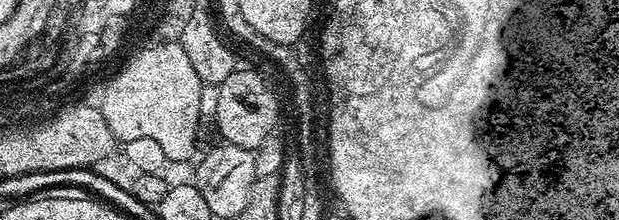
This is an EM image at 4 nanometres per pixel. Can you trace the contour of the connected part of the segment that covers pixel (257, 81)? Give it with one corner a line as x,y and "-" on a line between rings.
243,67
236,68
234,73
219,84
219,87
219,102
213,113
213,119
220,135
223,136
220,138
229,145
245,147
252,151
259,149
261,143
265,143
265,139
269,139
276,132
275,124
279,121
279,97
275,94
274,87
257,70
243,69

